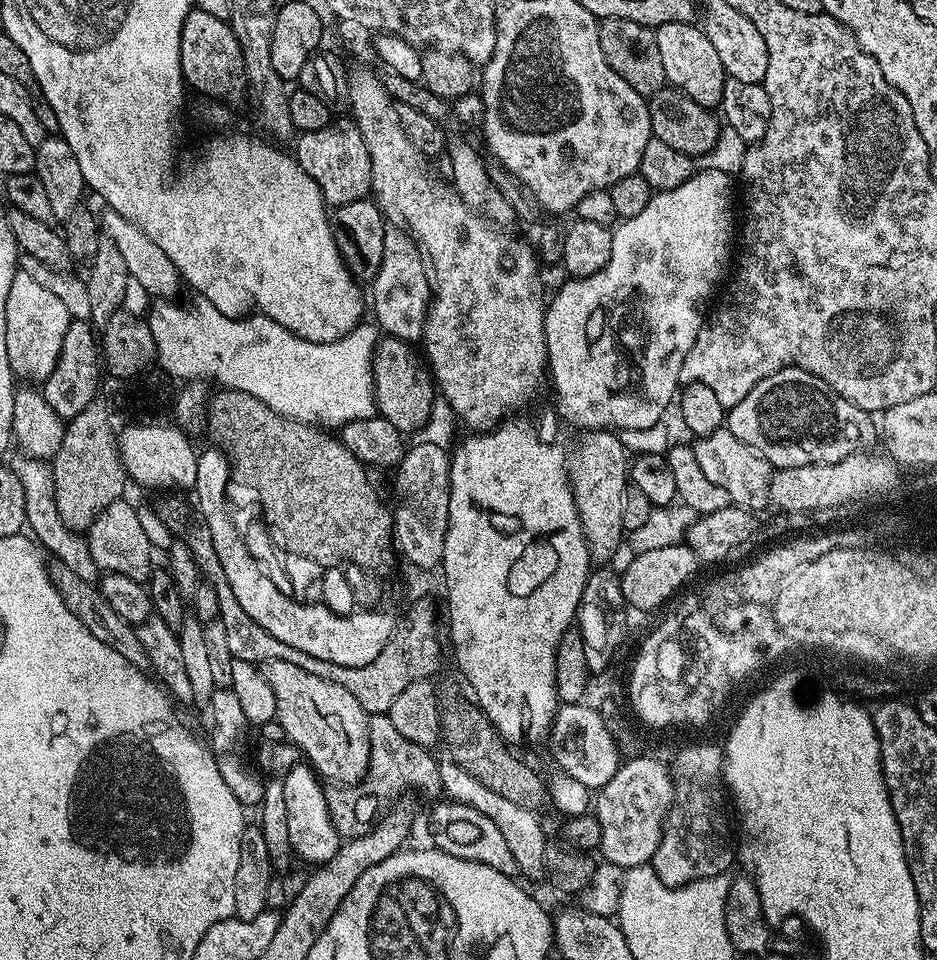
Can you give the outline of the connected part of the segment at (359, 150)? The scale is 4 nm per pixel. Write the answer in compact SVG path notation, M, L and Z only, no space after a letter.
M345 118L333 119L332 123L322 126L322 130L310 130L309 132L299 133L295 137L294 155L298 163L302 166L302 170L306 170L306 174L310 174L310 178L314 178L314 182L322 190L324 195L324 203L328 206L337 206L354 202L355 200L365 199L372 192L372 159L370 158L370 150L366 150L366 142L362 138L362 134L355 122Z

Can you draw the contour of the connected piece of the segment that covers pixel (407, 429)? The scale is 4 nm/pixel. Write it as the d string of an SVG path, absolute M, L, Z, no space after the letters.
M381 339L376 346L372 359L372 381L376 391L376 410L398 430L405 434L419 433L427 429L438 401L438 389L433 381L431 371L422 359L421 353L416 352L411 343L406 340Z

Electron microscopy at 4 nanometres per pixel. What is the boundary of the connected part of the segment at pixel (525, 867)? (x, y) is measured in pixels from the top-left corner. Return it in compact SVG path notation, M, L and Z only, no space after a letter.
M441 759L439 766L441 789L453 800L463 804L473 804L479 812L486 814L486 818L490 818L490 822L494 822L494 826L498 826L502 838L506 838L506 846L510 846L510 854L514 854L517 873L521 877L524 875L525 881L544 880L547 873L547 850L550 840L544 837L544 828L540 825L541 817L535 812L526 810L526 806L518 806L502 798L502 794L494 794L494 790L482 786L482 782L474 778L474 774L464 770L462 766L456 764L455 760Z

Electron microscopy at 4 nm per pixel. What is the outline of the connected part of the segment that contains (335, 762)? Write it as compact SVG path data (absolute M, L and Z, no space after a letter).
M267 660L262 665L262 671L266 682L274 690L277 703L275 719L282 726L285 737L300 749L303 757L325 781L332 780L328 782L336 786L359 784L367 776L370 762L370 714L362 706L362 702L358 702L358 698L354 698L354 694L350 694L346 686L338 686L338 682L318 678L318 674L310 674L310 670L302 670L302 666L296 666L294 662Z

